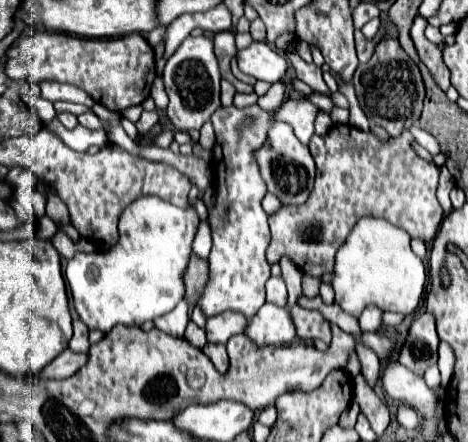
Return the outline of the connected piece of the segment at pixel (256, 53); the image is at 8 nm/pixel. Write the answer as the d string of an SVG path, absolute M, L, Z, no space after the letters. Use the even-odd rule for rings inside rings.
M253 42L245 50L237 50L239 70L265 82L279 82L285 76L287 60L283 54L273 50L267 42Z

